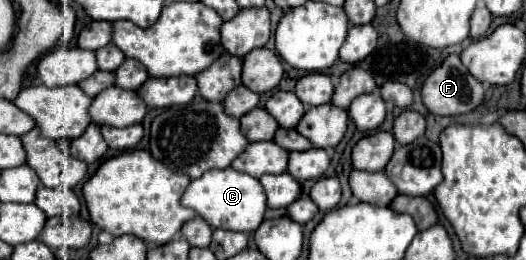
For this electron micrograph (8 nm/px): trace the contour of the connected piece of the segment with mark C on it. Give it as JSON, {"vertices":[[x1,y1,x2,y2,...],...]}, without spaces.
{"vertices":[[233,167,207,171,199,179,193,179,187,191,183,193,181,203,185,207,195,209,215,229,223,227,229,231,243,231,243,233,255,233,261,221,265,219,265,211,267,211,267,195,259,179,241,173]]}

